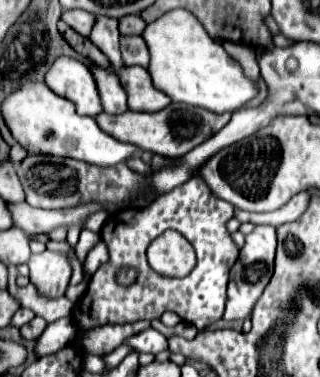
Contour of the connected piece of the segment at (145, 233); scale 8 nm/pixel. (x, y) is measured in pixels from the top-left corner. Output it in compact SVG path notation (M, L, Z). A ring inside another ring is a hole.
M194 176L192 180L188 180L188 184L174 188L172 192L168 192L168 196L160 196L160 200L154 200L146 208L124 208L124 210L110 214L110 218L108 218L108 254L110 254L110 260L96 270L96 274L90 278L88 292L74 308L74 322L78 324L78 328L90 330L94 326L104 326L104 324L126 324L126 322L138 322L138 320L154 320L154 318L160 318L166 310L176 312L184 322L194 324L198 330L204 330L212 322L218 322L222 312L224 312L228 272L240 254L240 248L236 246L236 242L232 240L232 236L226 228L226 222L230 218L234 218L234 210L236 208L232 204L214 196L210 186L200 176ZM166 230L180 232L186 240L192 242L192 246L196 250L198 264L186 278L166 278L148 266L146 250L148 250L150 242L158 234L164 234ZM122 268L136 270L136 280L128 286L122 286L116 278Z

